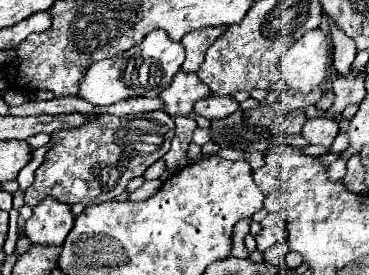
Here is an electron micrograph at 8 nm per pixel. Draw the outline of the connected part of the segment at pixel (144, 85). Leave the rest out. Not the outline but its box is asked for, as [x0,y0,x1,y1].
[78,31,186,105]

